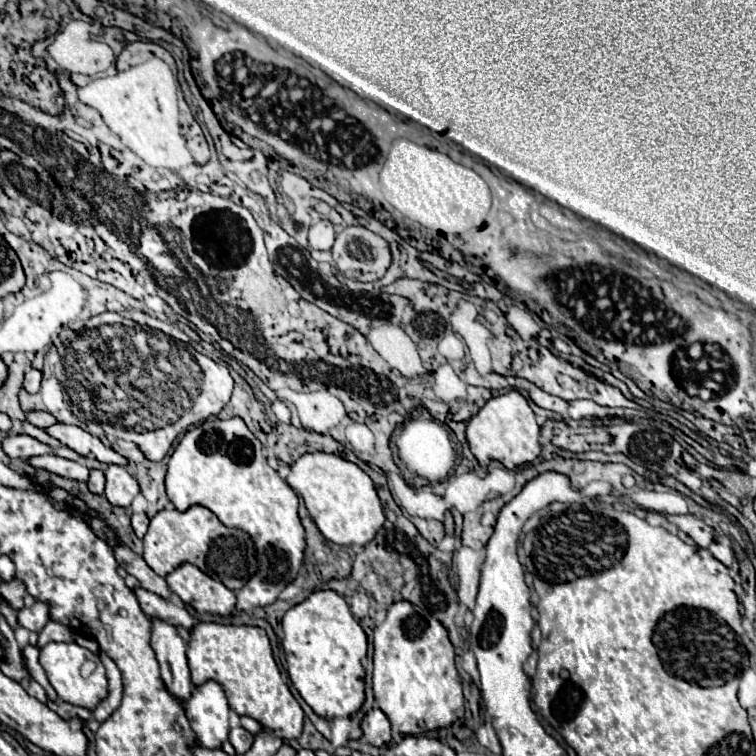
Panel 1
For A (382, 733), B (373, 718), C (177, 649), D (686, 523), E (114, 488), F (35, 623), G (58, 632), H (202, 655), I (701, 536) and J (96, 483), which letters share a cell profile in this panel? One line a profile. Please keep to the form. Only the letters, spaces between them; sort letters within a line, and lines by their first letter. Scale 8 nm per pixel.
A B
C
D I
E
F
G
H
J

